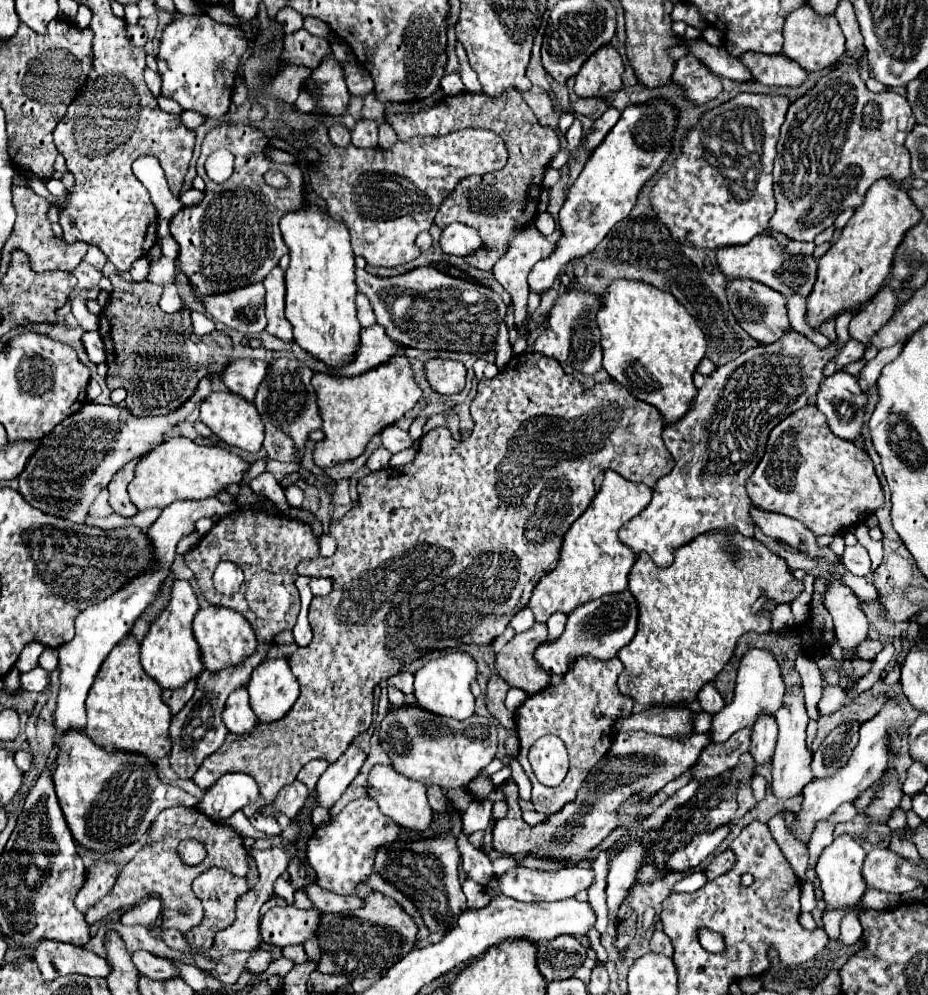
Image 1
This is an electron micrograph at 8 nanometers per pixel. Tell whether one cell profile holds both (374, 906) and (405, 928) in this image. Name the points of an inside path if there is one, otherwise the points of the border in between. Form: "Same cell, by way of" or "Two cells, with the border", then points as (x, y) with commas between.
Same cell, by way of (389, 915)

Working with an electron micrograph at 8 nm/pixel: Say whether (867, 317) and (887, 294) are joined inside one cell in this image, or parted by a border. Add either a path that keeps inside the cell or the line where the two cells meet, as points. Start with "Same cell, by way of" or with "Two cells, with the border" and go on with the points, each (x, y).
Same cell, by way of (878, 308)

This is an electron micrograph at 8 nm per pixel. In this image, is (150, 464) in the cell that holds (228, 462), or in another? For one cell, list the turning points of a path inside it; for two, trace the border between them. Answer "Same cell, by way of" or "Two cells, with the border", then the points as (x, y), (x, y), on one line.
Same cell, by way of (169, 463)

